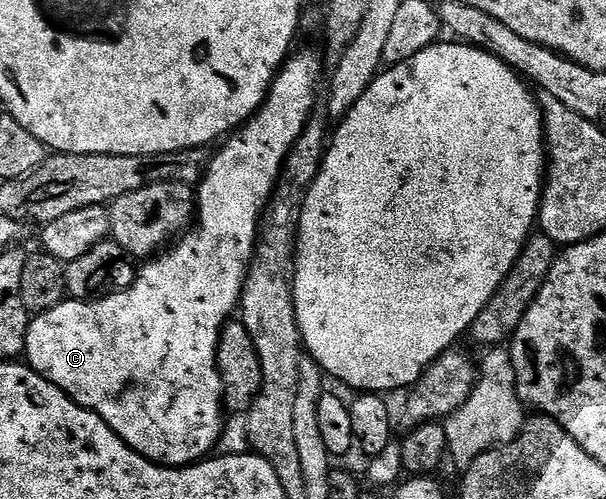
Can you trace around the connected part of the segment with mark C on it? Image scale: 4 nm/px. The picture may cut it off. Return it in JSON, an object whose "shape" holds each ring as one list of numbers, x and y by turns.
{"shape":[[304,52,301,56,295,56,285,60,284,67,277,72,276,79,273,80,272,86,268,90,268,97,260,105,255,116,231,137,233,140,217,156,215,153,209,159,204,178,198,185,198,211,194,217,194,227,191,230,183,233,167,250,161,251,155,258,149,259,145,263,148,265,141,272,139,269,138,275,133,279,129,288,110,292,98,300,65,298,58,306,33,315,28,322,28,333,24,343,24,356,28,367,45,376,50,382,54,382,54,386,58,386,58,390,62,390,75,404,81,404,86,410,102,417,106,426,110,426,110,430,114,430,114,434,118,434,118,438,122,438,122,442,126,442,138,454,142,454,147,460,153,460,156,464,164,465,165,468,183,468,205,459,215,449,224,429,226,409,223,378,217,364,220,331,229,322,233,313,239,309,248,269,252,257,256,254,262,217,265,215,268,201,272,199,272,191,276,188,276,183,280,181,280,172,284,169,284,159,287,158,288,151,296,145,302,130,314,115,312,107,316,104,316,87,320,84,319,58,312,52]]}

